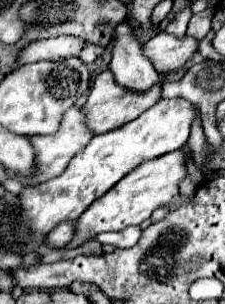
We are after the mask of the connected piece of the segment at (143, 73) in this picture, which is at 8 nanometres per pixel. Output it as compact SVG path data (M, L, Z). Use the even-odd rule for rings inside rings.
M117 26L115 30L115 48L113 48L113 60L109 64L109 70L115 76L115 82L127 90L133 92L147 92L151 86L163 82L179 81L193 64L199 60L205 60L198 52L192 61L186 63L178 72L171 72L164 77L149 66L149 60L141 54L141 44L135 40L133 30L125 26Z

